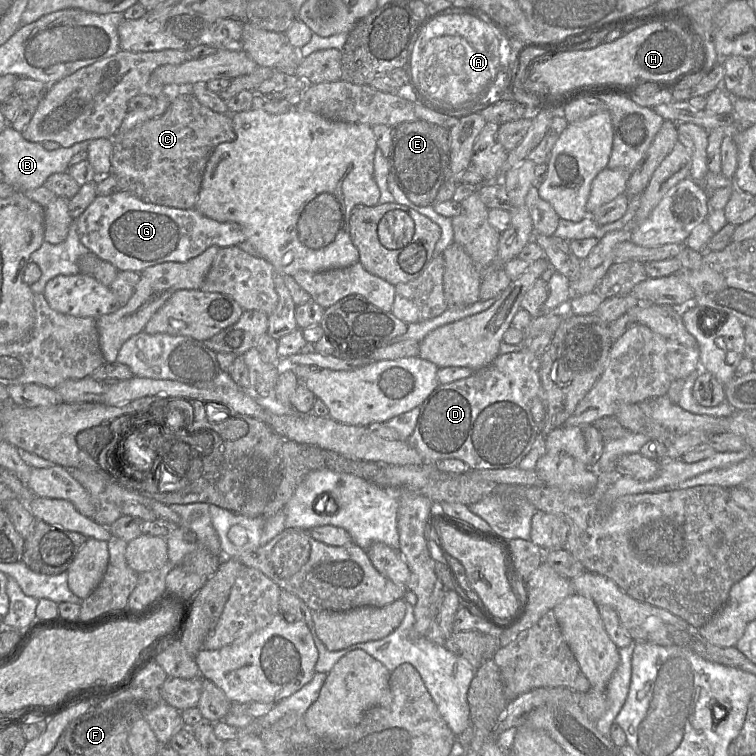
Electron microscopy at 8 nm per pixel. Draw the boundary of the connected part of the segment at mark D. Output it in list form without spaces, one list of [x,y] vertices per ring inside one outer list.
[[[528,347],[519,352],[510,352],[498,355],[494,361],[464,379],[456,380],[448,384],[439,384],[433,392],[419,406],[420,412],[413,433],[407,440],[408,445],[421,456],[424,465],[434,465],[443,459],[459,459],[465,462],[470,470],[492,470],[518,467],[523,458],[530,452],[536,438],[542,433],[546,422],[547,400],[539,377],[540,358]]]

